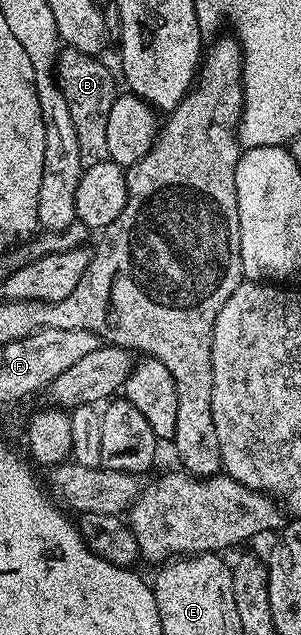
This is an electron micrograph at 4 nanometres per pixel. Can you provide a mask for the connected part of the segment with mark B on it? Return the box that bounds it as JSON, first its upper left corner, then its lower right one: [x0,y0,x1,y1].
[57,48,119,166]

